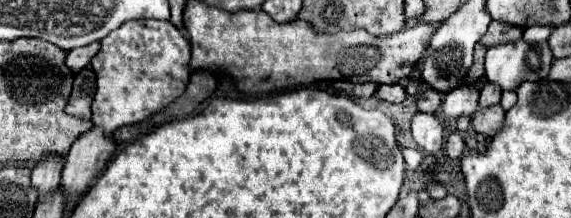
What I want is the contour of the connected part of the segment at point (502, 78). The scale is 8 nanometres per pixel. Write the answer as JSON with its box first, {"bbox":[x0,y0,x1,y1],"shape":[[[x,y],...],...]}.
{"bbox":[485,37,553,91],"shape":[[[521,37],[519,41],[509,41],[509,43],[493,45],[487,49],[485,77],[487,77],[487,81],[499,85],[503,91],[513,91],[525,81],[545,79],[551,69],[551,61],[553,61],[553,53],[551,53],[551,47],[547,41],[541,41],[539,45],[527,45],[527,41],[523,41],[523,37]]]}

